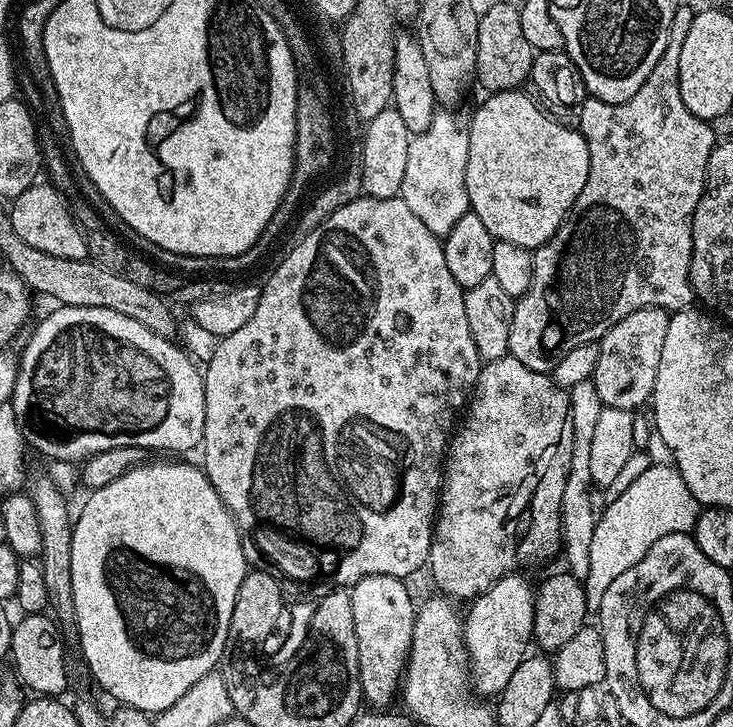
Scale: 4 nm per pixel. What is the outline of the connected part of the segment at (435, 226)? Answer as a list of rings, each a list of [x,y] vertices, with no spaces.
[[[438,110],[426,126],[409,139],[406,154],[406,174],[402,178],[399,197],[414,210],[419,220],[438,237],[446,237],[454,230],[454,222],[470,211],[466,194],[466,158],[468,157],[468,129],[456,121],[452,110]]]

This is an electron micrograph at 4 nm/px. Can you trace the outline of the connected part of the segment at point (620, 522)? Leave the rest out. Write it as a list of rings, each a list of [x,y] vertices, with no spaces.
[[[671,463],[652,464],[644,468],[624,489],[620,496],[616,496],[599,513],[594,526],[594,539],[590,541],[590,574],[584,579],[584,591],[589,594],[599,594],[610,590],[614,578],[619,578],[634,566],[634,562],[646,558],[646,550],[658,542],[658,538],[666,538],[666,534],[678,534],[679,532],[691,533],[700,516],[701,505],[690,494],[690,486],[682,478],[682,474]]]

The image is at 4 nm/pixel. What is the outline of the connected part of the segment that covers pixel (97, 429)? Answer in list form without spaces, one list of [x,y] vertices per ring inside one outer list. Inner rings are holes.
[[[90,306],[53,307],[53,312],[33,330],[24,344],[24,353],[19,353],[19,368],[14,382],[11,405],[24,435],[24,443],[29,449],[37,448],[52,462],[83,462],[88,457],[102,450],[114,450],[114,446],[134,446],[151,450],[161,448],[164,454],[180,454],[191,448],[199,449],[204,438],[206,422],[206,394],[204,378],[196,360],[184,350],[175,339],[154,334],[154,330],[146,330],[142,322],[134,322],[134,318],[126,318],[126,314],[118,314],[118,310],[109,308],[91,308]]]

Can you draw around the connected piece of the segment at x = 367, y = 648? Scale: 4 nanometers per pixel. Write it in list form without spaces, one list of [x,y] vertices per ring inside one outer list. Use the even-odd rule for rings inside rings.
[[[370,574],[357,584],[351,585],[350,595],[354,610],[354,638],[358,638],[358,670],[360,671],[360,694],[372,706],[388,706],[392,699],[397,699],[402,688],[404,668],[408,664],[408,655],[414,634],[417,605],[412,604],[412,596],[403,579],[386,574]]]

